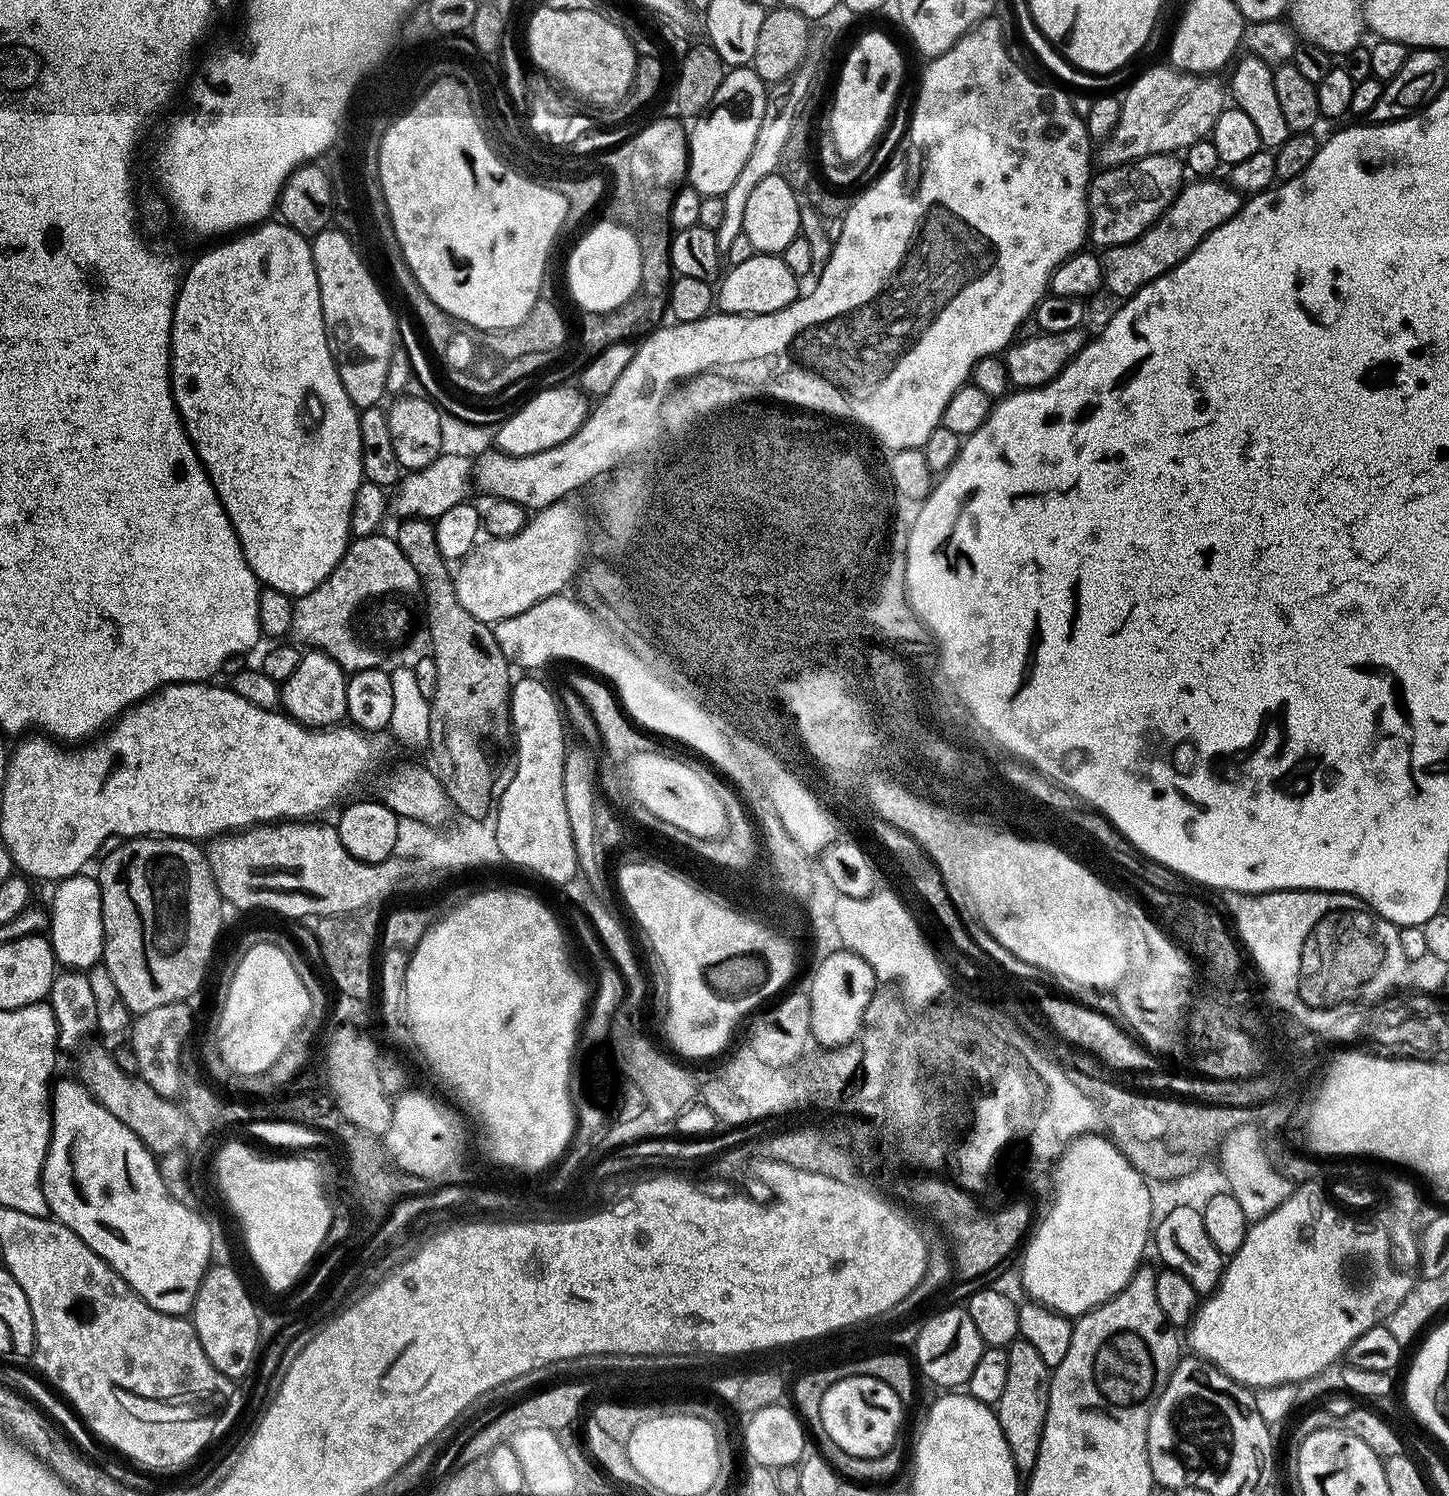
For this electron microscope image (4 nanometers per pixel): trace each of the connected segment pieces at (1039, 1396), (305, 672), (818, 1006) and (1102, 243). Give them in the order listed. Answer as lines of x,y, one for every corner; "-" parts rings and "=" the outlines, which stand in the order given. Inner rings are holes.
1017,1338
1008,1345
1008,1369
1006,1370
1006,1387
1002,1389
1002,1398
994,1406
998,1422
1002,1426
1002,1434
1006,1434
1006,1446
1010,1446
1010,1454
1016,1463
1016,1471
1021,1474
1031,1472
1034,1462
1038,1458
1038,1446
1042,1442
1042,1430
1048,1413
1048,1386
1050,1383
1050,1369
1046,1362
1038,1355
1038,1350
1030,1346
1022,1338
=
308,650
301,655
300,665
287,673
279,689
279,703
283,711
298,724
309,728
326,728
336,726
347,717
346,686
348,676
324,652
-
341,719
341,720
340,720
=
837,950
821,955
820,965
812,976
812,985
806,988
808,1001
812,1004
814,1028
821,1041
829,1040
829,1045
848,1045
857,1039
860,1027
864,1024
864,1015
873,1007
872,991
878,987
874,970
856,952
851,950
=
1172,154
1138,158
1129,164
1097,171
1088,181
1088,235
1091,243
1103,250
1138,238
1170,207
1185,183
1185,165

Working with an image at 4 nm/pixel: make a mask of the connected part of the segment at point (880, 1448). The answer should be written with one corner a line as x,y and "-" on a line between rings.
841,1375
822,1394
822,1406
820,1407
820,1421
824,1427
823,1435
834,1442
836,1448
841,1448
848,1456
857,1456
863,1460
873,1460
882,1454
893,1451
897,1447
896,1435
900,1432
900,1419
904,1416
902,1398
894,1394
886,1382
882,1382
873,1376

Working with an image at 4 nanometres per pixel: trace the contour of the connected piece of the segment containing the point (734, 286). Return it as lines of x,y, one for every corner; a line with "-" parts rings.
753,254
746,258
746,262
731,265
723,273
719,284
714,300
719,311
726,315
770,314
790,306
798,298
798,278
790,266
786,266
784,257
780,254

